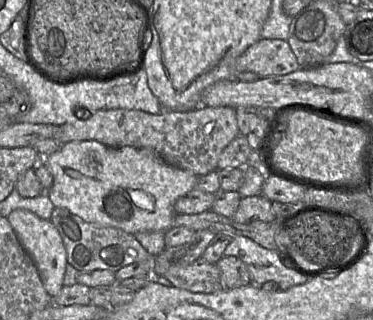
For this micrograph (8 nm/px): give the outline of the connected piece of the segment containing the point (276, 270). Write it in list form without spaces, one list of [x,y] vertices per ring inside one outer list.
[[[246,236],[233,237],[224,251],[224,256],[235,256],[247,265],[251,284],[261,286],[265,282],[273,281],[280,290],[287,290],[308,281],[289,266],[288,257],[267,249]]]

